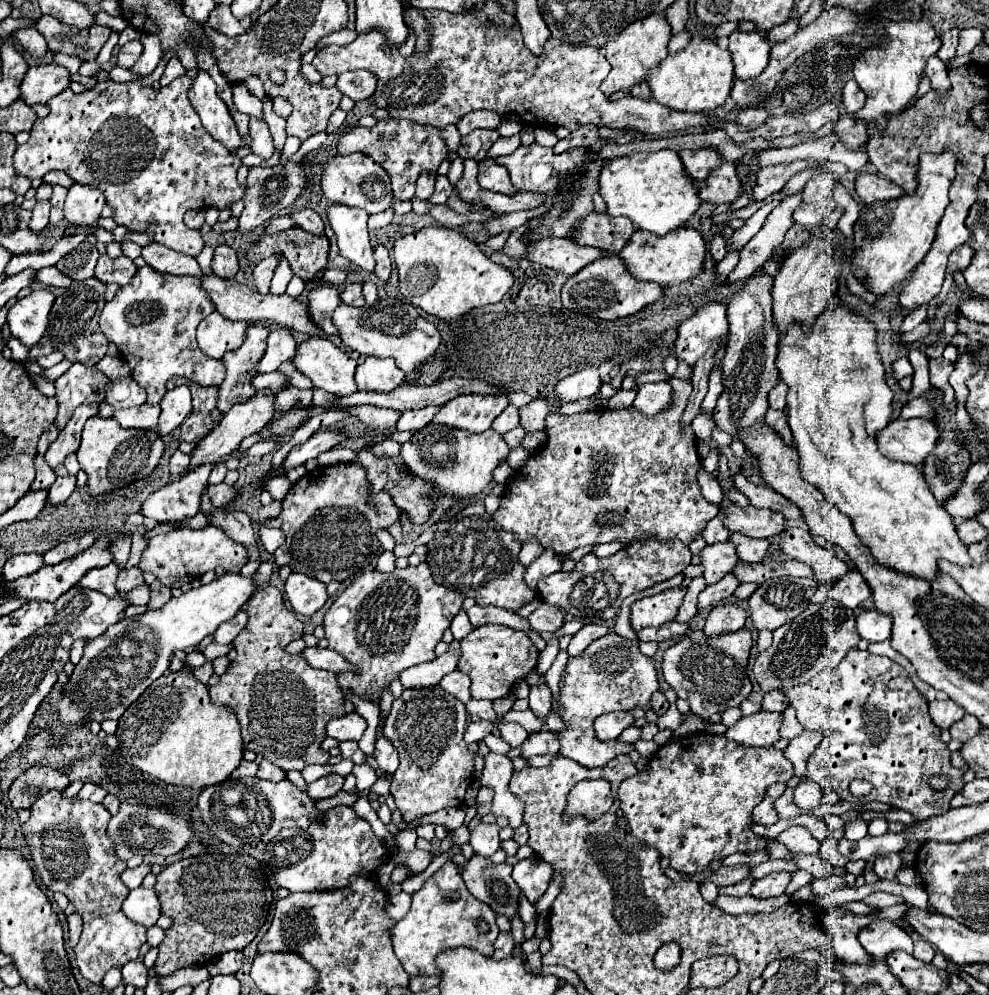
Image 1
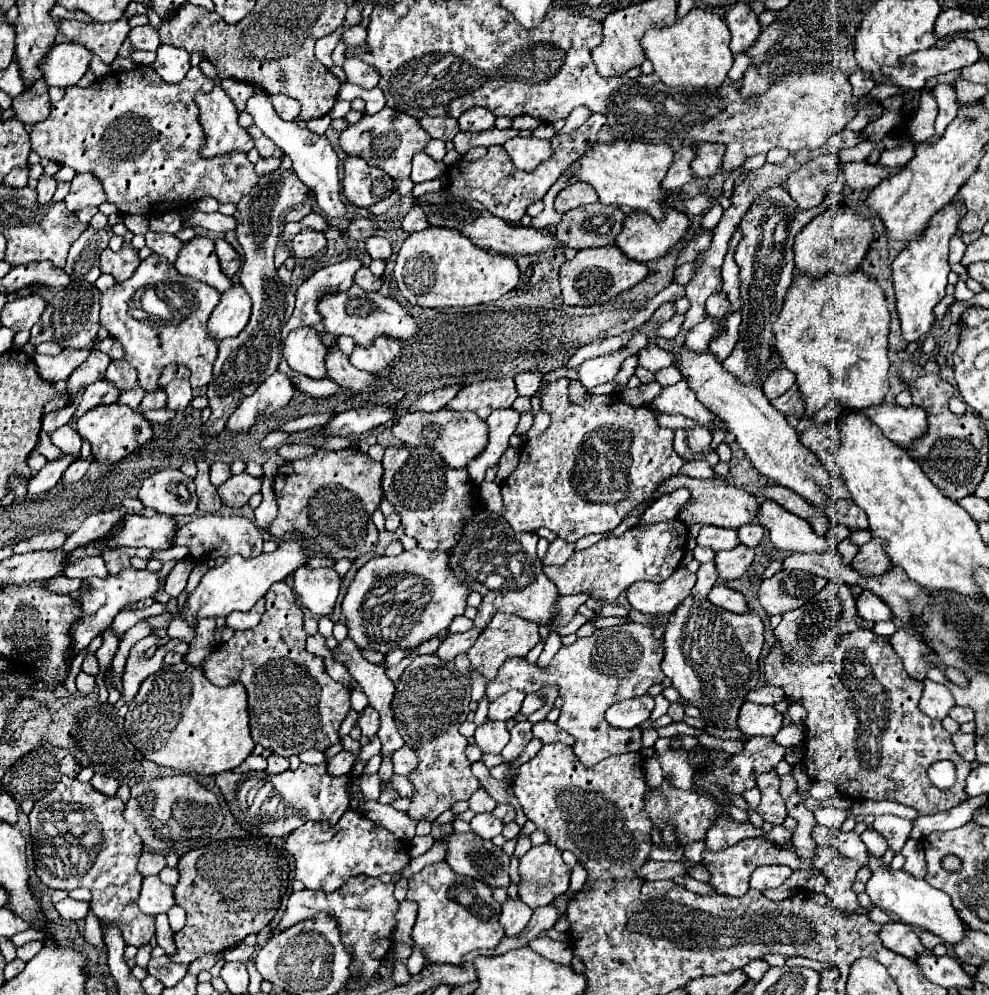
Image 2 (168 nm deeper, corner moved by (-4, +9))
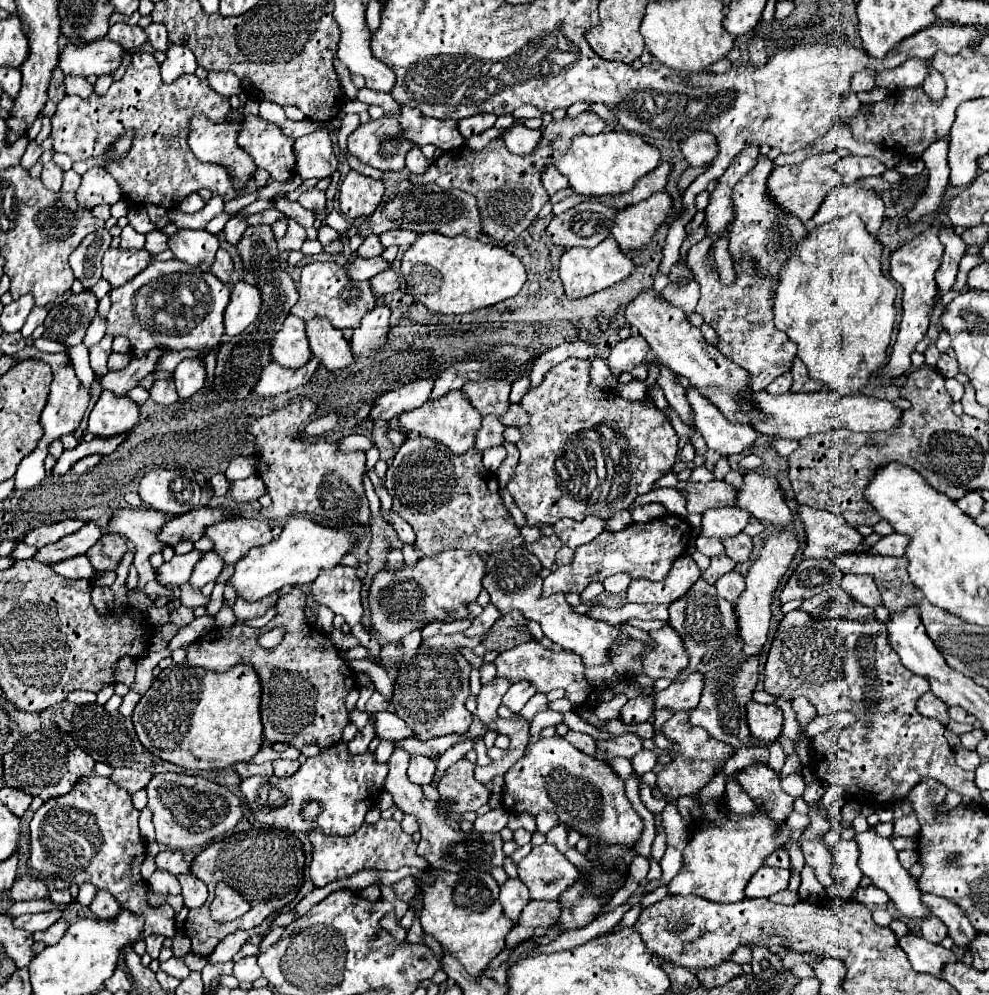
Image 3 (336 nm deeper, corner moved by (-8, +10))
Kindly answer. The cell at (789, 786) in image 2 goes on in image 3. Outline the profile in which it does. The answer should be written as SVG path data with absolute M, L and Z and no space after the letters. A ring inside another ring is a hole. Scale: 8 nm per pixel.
M791 755L791 757L787 757L787 761L785 761L783 769L781 769L781 777L787 777L791 773L803 773L803 769L805 767L801 767L801 761L797 759L797 755Z

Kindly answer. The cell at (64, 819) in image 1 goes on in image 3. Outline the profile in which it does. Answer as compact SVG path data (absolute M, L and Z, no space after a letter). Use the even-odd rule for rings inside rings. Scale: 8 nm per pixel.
M81 777L67 795L45 801L35 811L29 829L31 865L41 877L59 877L77 887L81 883L93 883L97 889L109 891L121 909L137 913L145 921L141 939L149 935L175 935L175 913L171 905L151 907L147 903L147 885L141 877L147 849L139 831L139 811L133 807L129 793L111 783L109 777Z

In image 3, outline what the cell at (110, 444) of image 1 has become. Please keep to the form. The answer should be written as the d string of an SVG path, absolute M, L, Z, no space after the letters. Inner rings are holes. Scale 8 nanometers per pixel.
M103 391L95 403L87 431L95 437L109 439L133 431L139 425L139 405L129 397L115 397L109 391Z

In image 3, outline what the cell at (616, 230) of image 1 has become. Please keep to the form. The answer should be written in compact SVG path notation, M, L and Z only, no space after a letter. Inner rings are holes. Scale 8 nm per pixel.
M585 201L553 217L553 221L547 225L547 235L555 245L561 245L565 249L593 249L609 237L613 227L613 215L617 215L615 207Z

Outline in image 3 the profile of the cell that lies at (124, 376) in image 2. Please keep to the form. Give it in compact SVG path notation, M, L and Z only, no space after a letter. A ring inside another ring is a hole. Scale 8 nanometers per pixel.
M111 353L111 357L109 357L109 369L111 371L121 371L121 369L125 369L129 365L129 361L131 361L131 355Z

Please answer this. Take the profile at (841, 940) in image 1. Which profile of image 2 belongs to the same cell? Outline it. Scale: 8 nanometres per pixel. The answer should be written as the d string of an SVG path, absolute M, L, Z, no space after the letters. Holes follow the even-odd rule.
M839 856L833 862L829 862L823 872L827 876L827 886L825 886L825 894L841 908L841 910L849 910L853 912L855 908L859 908L857 902L857 894L851 890L853 882L855 882L855 874L861 868L861 864L853 858L847 856Z

